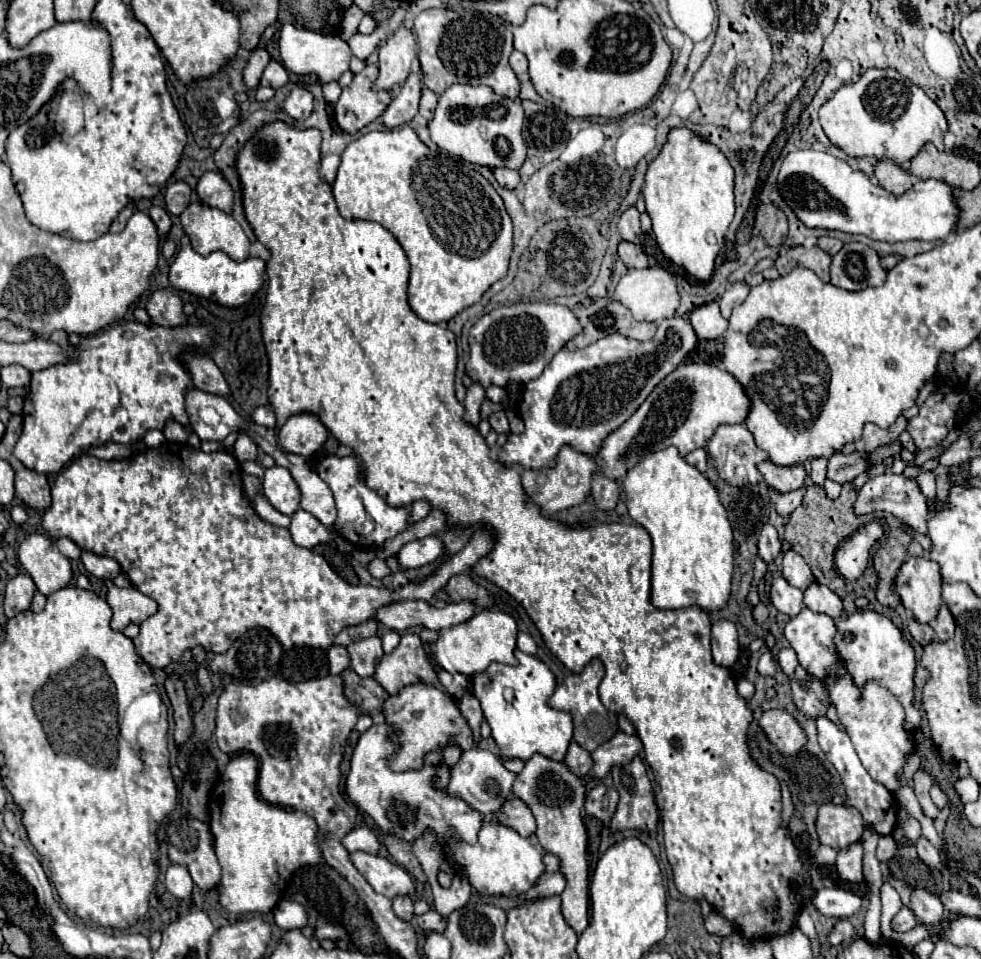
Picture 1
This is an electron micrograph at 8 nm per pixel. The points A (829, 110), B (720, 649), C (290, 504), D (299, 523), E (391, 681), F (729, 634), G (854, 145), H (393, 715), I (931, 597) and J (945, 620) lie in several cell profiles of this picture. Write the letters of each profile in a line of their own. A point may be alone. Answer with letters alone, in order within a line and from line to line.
A G
B F
C
D
E
H
I
J

